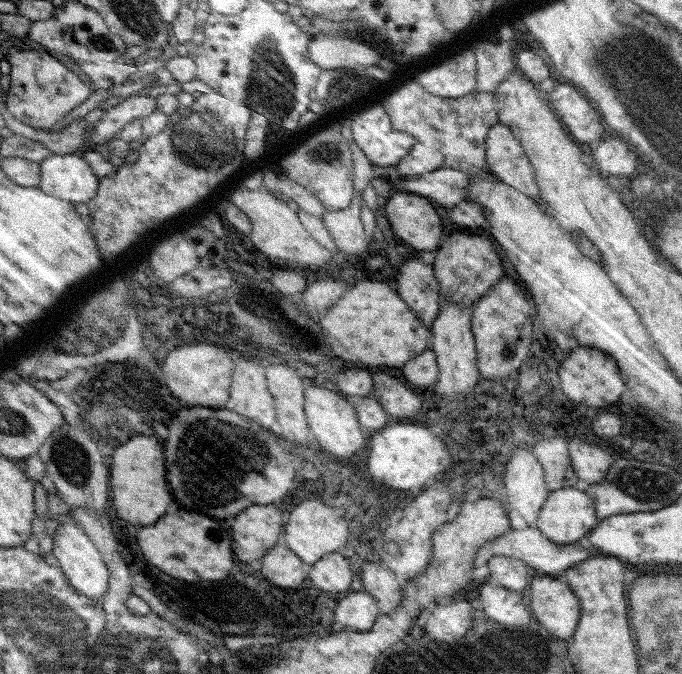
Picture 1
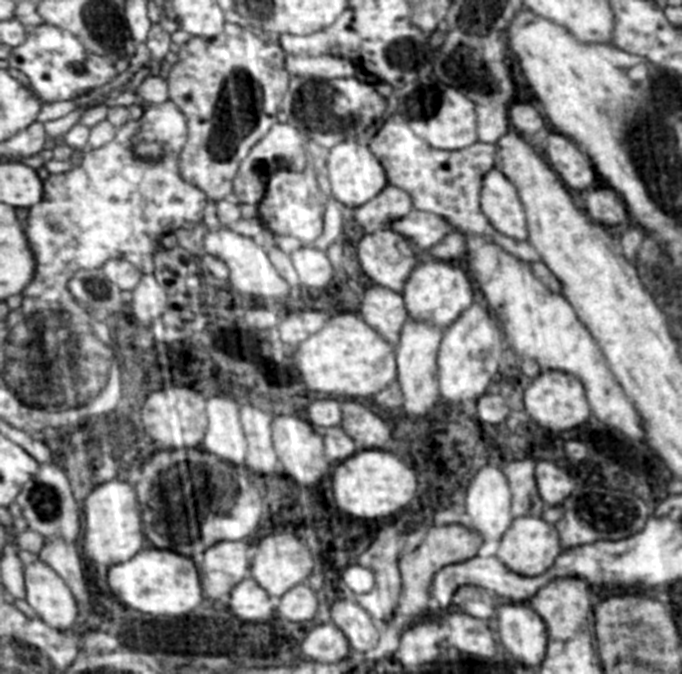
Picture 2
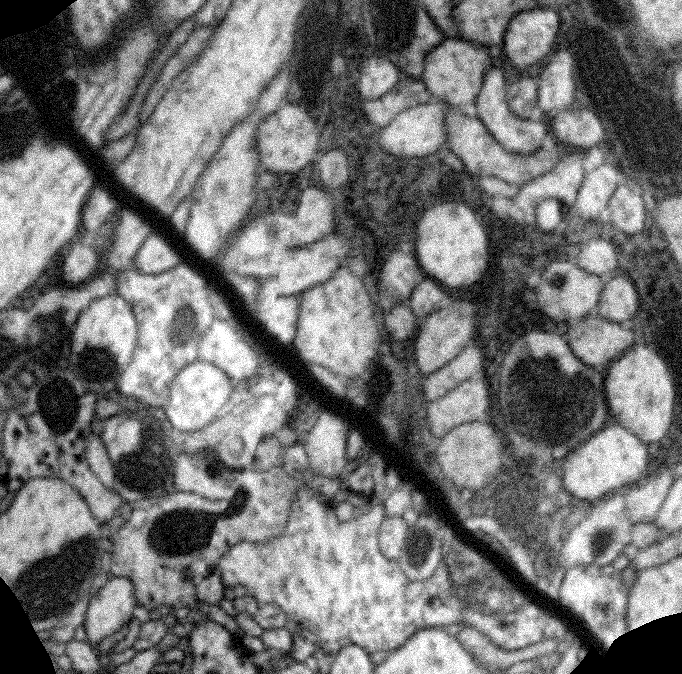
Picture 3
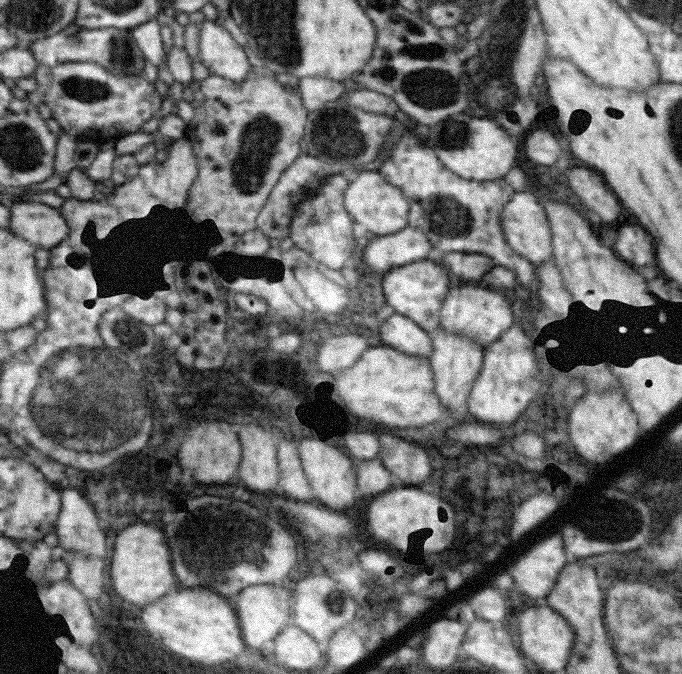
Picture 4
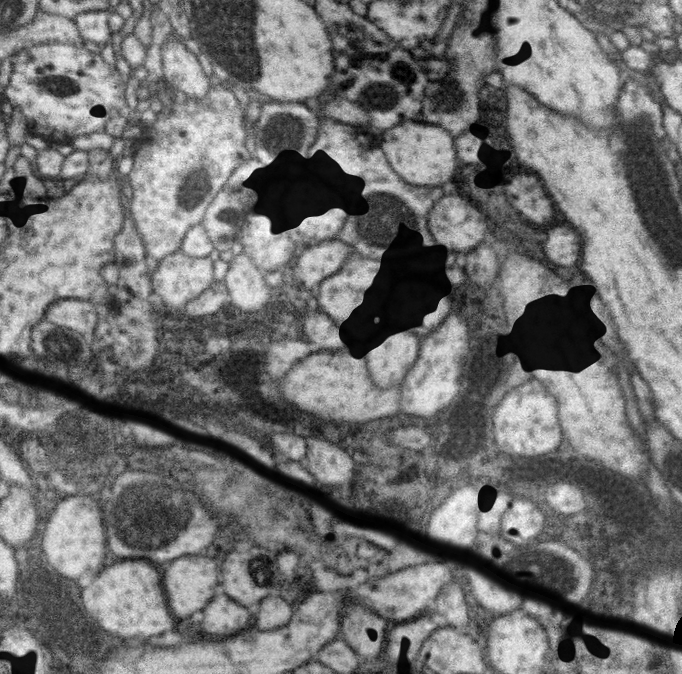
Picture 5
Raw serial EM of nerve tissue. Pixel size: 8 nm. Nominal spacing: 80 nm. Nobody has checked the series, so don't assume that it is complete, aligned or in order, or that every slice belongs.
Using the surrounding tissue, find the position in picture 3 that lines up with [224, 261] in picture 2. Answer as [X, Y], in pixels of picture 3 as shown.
[345, 440]

